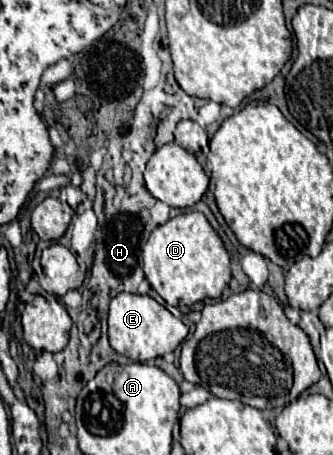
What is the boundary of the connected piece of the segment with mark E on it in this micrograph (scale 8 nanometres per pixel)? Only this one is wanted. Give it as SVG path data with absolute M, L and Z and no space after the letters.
M119 293L111 299L109 305L109 343L111 347L133 359L133 361L151 361L157 357L163 357L165 353L173 351L189 333L189 327L177 319L173 313L169 313L163 305L159 305L149 295L139 293Z

